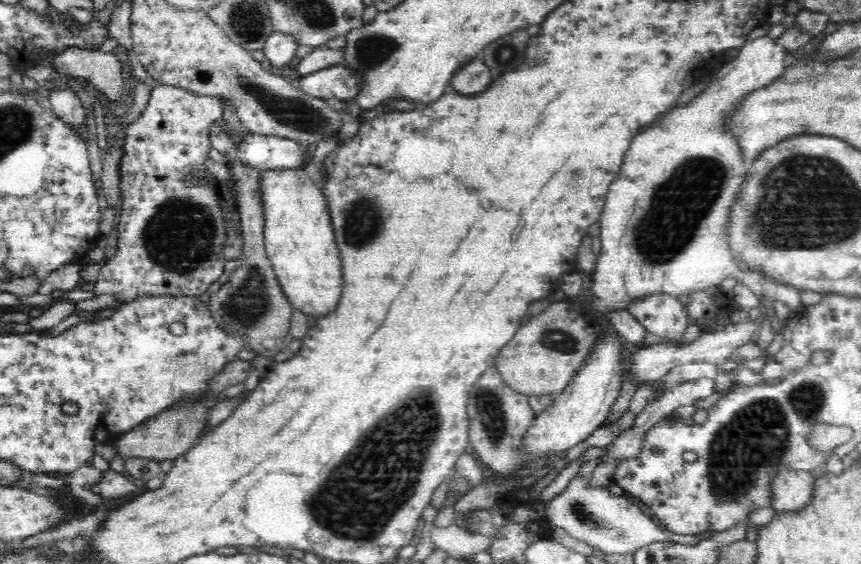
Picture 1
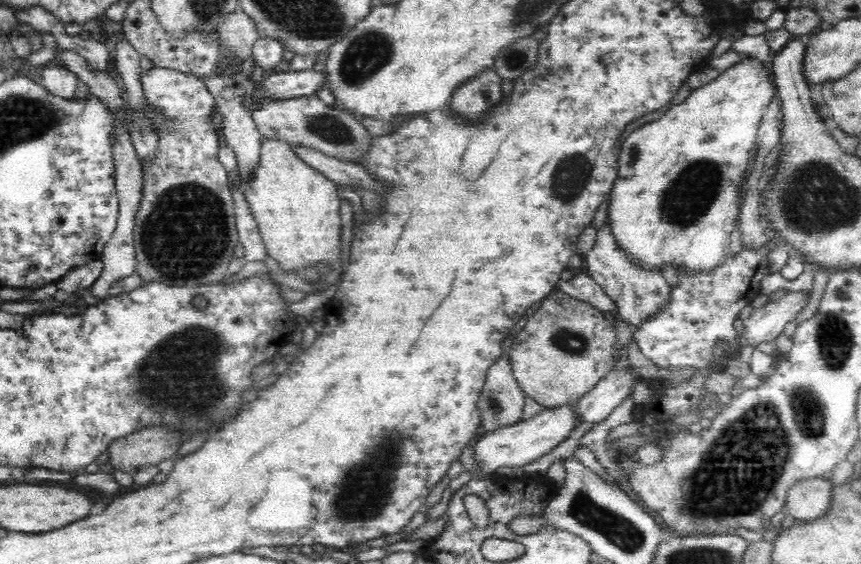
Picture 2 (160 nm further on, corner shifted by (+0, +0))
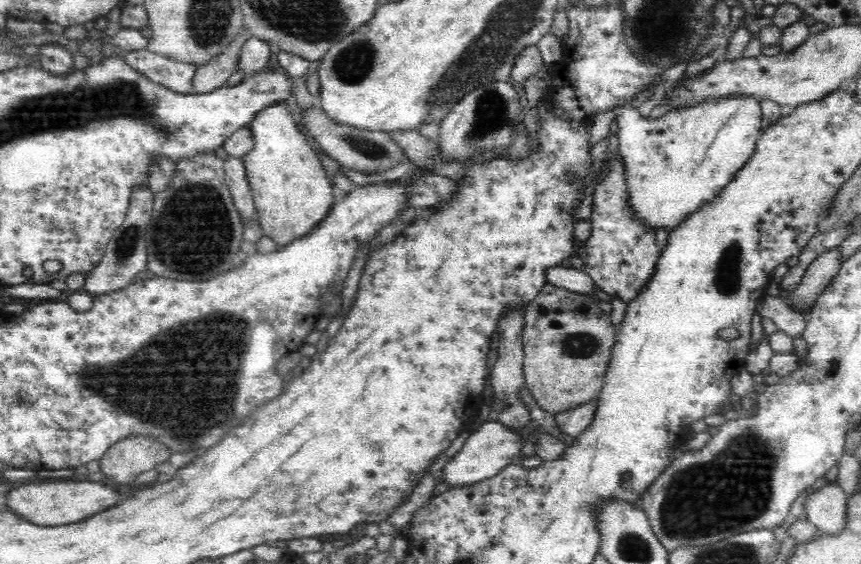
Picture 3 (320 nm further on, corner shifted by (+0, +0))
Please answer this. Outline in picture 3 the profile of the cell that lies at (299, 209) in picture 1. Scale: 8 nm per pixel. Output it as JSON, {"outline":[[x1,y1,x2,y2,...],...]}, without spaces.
{"outline":[[285,102,260,111,248,128,252,131,254,146,241,157,258,221,266,236,278,247,286,247,293,240,310,234,333,210,336,204,334,185,327,179,318,155,308,144,307,136,299,130,292,110]]}

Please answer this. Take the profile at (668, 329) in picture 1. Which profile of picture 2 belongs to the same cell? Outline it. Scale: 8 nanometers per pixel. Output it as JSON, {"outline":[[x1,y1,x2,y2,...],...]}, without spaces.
{"outline":[[606,222,597,230,595,244,585,254,585,257,587,274,614,300,617,306,616,315,620,320,638,326,640,323,652,319,658,311,661,311,662,307,665,307,666,303,669,303,671,286,664,279,662,271,648,270,640,265,634,265,626,257,624,249,620,249,620,245,616,243,610,223]]}

